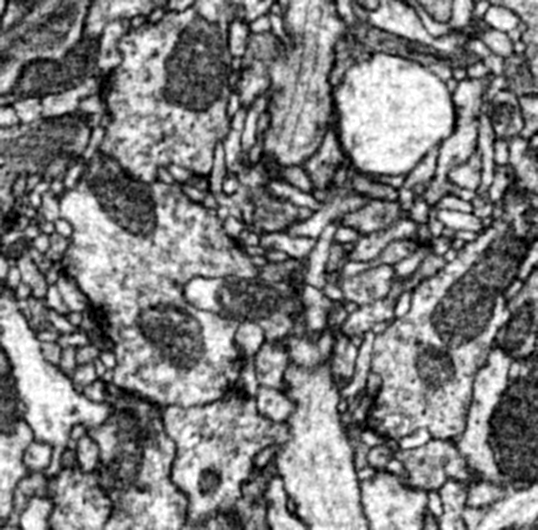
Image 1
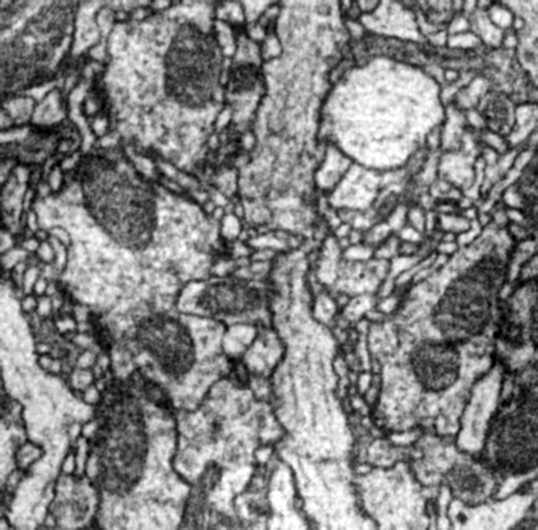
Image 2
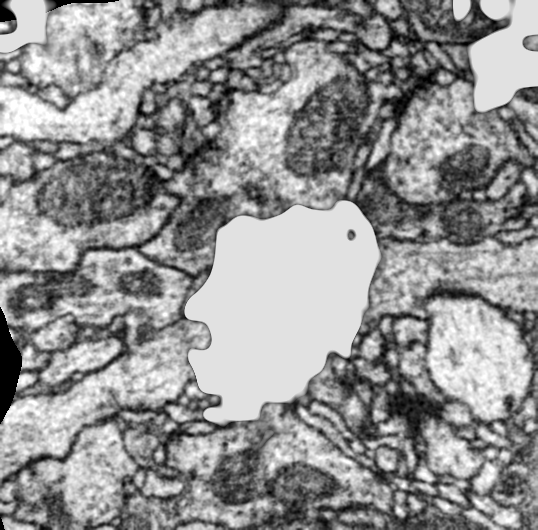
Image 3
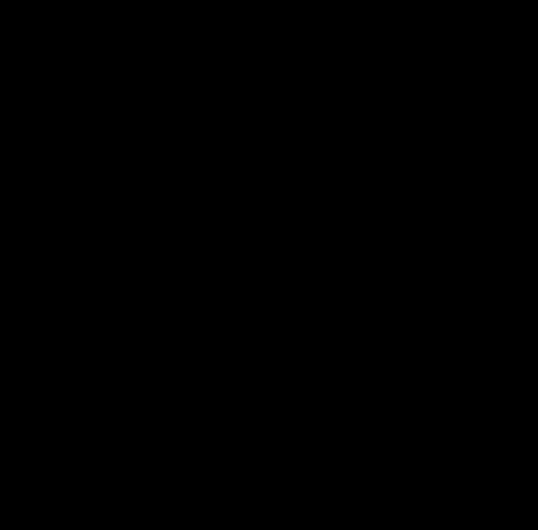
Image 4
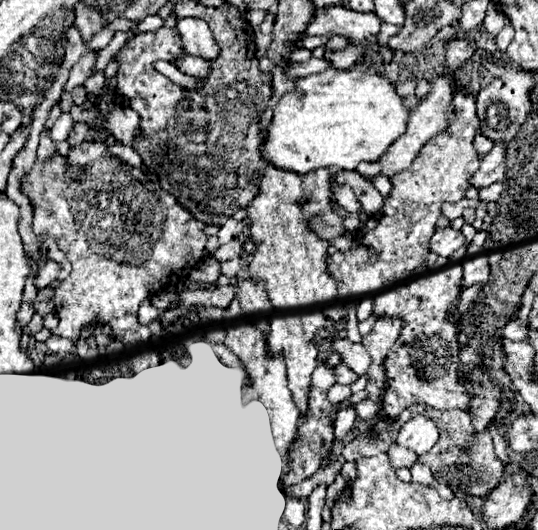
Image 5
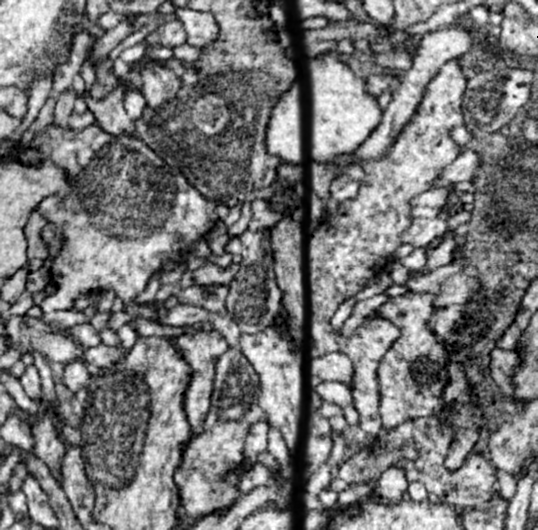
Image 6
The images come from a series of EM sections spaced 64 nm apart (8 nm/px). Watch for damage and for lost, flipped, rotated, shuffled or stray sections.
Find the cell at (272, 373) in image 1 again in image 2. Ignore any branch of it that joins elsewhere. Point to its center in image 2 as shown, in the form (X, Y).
(266, 353)

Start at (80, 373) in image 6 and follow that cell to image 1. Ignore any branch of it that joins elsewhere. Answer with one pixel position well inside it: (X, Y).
(84, 375)

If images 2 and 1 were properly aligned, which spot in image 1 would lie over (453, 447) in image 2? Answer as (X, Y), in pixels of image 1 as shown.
(459, 447)

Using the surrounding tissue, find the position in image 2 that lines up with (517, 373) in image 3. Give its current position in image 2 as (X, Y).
(393, 79)

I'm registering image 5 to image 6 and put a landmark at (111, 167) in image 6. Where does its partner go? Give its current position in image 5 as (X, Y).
(100, 186)

